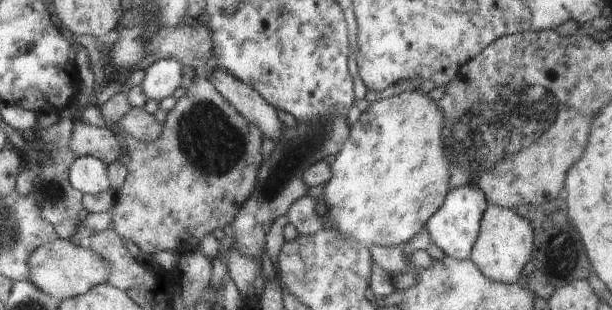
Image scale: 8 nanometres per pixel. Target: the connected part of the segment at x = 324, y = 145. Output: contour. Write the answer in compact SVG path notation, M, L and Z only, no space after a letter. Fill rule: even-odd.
M341 112L323 115L307 123L297 121L299 127L289 127L281 123L281 137L275 141L274 150L268 160L263 160L259 167L255 191L241 205L232 223L235 231L234 247L245 257L260 261L259 255L266 249L266 233L274 219L286 215L292 203L303 196L308 196L309 185L301 181L301 175L319 160L329 160L340 152L340 148L349 137L350 128L345 125Z

